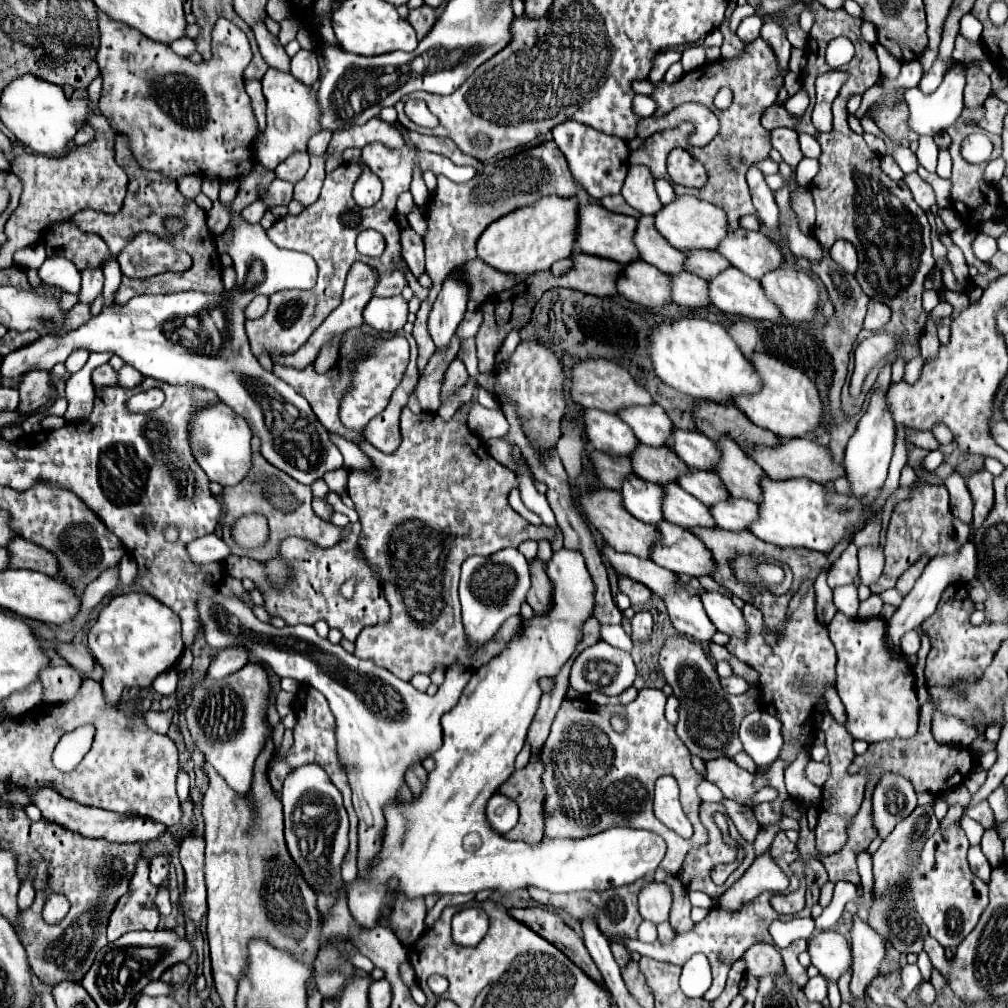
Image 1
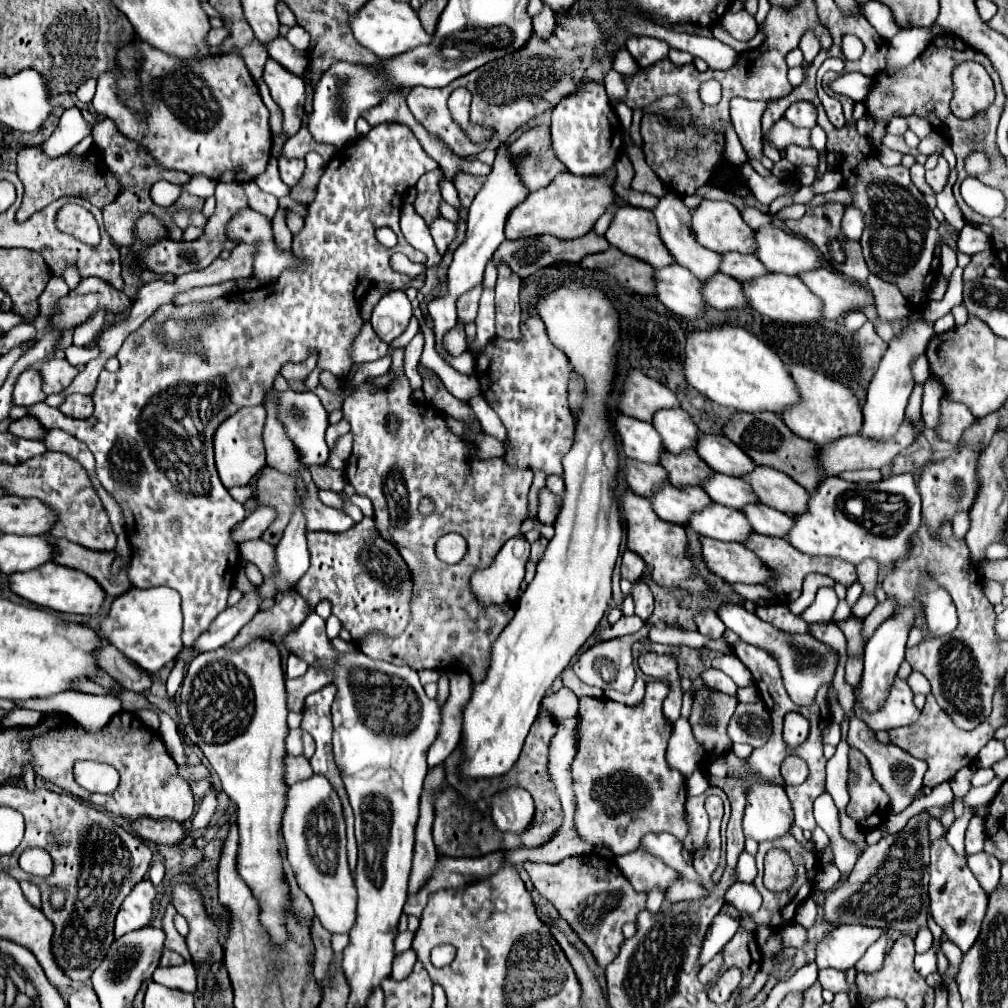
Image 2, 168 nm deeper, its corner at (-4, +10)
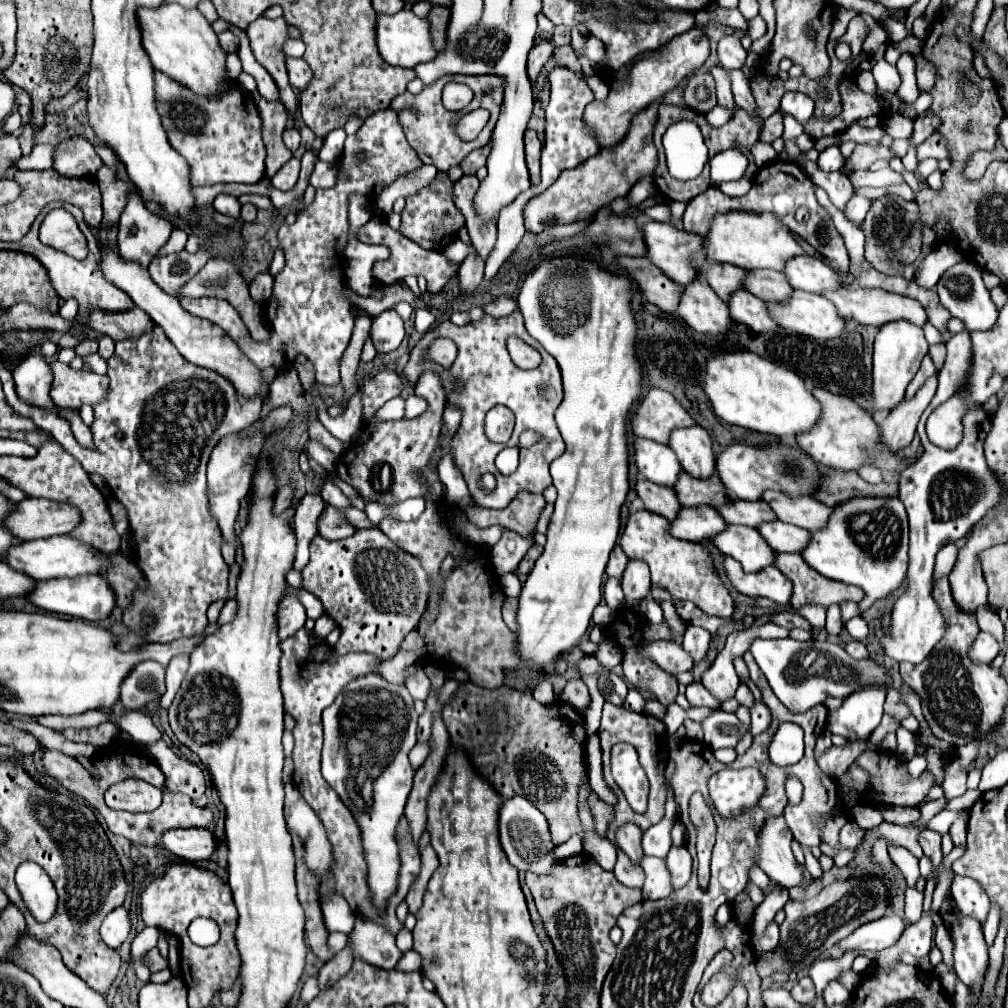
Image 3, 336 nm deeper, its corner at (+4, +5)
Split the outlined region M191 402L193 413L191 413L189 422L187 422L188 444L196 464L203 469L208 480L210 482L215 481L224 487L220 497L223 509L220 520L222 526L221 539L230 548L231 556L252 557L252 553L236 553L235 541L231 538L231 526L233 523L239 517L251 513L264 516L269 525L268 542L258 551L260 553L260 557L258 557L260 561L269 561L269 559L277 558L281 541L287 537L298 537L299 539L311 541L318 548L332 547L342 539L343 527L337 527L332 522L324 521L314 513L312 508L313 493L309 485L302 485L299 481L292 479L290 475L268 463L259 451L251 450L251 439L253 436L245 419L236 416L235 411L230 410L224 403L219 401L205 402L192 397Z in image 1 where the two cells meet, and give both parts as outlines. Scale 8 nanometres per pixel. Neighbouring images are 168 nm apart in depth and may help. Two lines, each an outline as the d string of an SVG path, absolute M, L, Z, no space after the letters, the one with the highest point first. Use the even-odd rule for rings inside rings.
M191 398L193 413L187 422L188 444L196 464L203 469L211 482L215 481L222 487L236 485L248 474L251 466L250 426L245 419L236 416L224 403L205 402Z
M253 450L251 452L250 470L244 479L236 485L225 487L221 493L220 502L223 509L220 520L221 539L230 548L231 556L252 557L252 553L236 553L235 541L231 538L233 523L239 517L251 513L264 516L269 525L268 542L258 551L260 561L277 558L281 541L287 537L298 537L311 541L318 548L332 547L342 539L343 527L337 527L332 522L324 521L314 513L312 508L313 493L310 486L302 485L284 471L272 466L259 451Z

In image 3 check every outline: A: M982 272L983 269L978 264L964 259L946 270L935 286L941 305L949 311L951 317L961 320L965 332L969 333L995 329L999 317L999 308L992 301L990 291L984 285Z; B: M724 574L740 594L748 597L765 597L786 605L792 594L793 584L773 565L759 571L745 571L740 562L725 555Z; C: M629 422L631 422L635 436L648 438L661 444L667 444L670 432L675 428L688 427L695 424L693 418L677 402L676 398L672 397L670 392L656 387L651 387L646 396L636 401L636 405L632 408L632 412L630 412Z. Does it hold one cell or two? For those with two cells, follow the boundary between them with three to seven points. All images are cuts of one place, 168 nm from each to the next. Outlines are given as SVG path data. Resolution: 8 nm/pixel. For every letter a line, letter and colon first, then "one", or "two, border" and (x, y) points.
A: one
B: one
C: one

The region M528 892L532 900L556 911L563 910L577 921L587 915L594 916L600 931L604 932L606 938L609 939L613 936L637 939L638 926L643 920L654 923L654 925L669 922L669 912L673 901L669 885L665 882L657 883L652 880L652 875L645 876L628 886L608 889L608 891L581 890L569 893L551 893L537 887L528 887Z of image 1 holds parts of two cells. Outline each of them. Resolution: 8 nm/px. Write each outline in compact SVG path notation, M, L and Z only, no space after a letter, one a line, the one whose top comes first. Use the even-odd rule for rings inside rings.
M652 875L645 876L635 883L628 886L622 886L617 889L608 889L608 891L589 891L581 890L569 893L551 893L537 887L528 887L531 899L543 904L544 907L554 909L556 911L563 910L573 916L577 921L587 915L592 915L598 922L600 931L604 932L606 938L611 939L613 936L627 937L629 939L637 939L637 930L643 919L639 912L638 894L645 887L647 882L651 882Z
M647 882L638 894L637 906L642 919L654 925L669 922L672 897L670 887L665 882Z

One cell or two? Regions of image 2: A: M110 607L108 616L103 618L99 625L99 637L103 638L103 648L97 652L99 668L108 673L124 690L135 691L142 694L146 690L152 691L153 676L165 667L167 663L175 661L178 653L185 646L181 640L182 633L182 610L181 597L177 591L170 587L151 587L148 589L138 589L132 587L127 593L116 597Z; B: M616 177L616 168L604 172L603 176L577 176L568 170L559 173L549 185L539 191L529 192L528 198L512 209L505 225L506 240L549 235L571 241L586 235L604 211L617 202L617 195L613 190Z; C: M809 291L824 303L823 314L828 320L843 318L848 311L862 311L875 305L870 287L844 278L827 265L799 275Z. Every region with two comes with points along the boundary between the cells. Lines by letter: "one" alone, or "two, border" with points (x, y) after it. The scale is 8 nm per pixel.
A: two, border (104, 643), (106, 642), (119, 649), (152, 676)
B: one
C: one

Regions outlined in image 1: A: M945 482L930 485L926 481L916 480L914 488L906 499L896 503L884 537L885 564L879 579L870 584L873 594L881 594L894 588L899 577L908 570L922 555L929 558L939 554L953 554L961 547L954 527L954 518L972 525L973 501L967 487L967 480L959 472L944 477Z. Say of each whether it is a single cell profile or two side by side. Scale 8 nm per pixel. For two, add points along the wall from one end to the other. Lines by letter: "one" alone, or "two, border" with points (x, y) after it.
A: two, border (943, 483), (947, 490), (949, 506), (954, 517)

